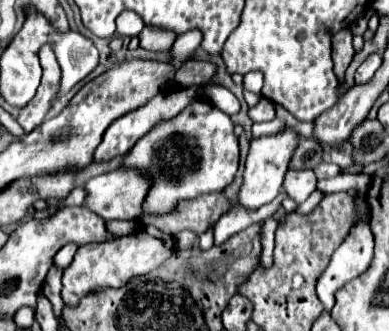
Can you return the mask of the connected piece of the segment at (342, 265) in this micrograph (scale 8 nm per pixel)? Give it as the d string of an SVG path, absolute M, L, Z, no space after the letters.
M361 221L361 225L353 225L353 229L349 229L349 237L345 237L341 247L333 253L329 267L317 281L317 295L327 311L335 305L335 291L361 275L369 267L371 257L373 233L369 223Z

